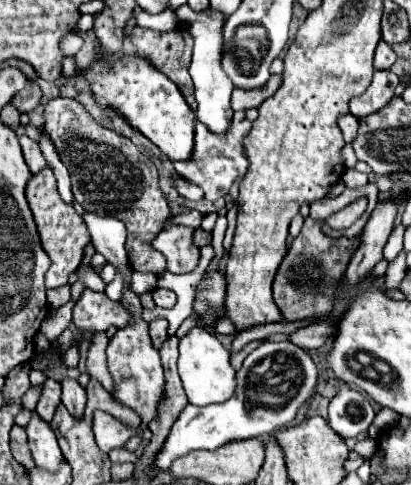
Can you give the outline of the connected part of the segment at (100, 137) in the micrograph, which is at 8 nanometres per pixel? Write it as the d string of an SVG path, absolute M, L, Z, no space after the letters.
M50 100L44 106L44 118L44 128L50 132L50 138L72 176L74 198L86 210L114 216L126 224L126 254L132 270L162 276L166 272L166 258L150 244L172 214L164 194L158 188L156 166L128 138L96 124L86 108L76 100Z

